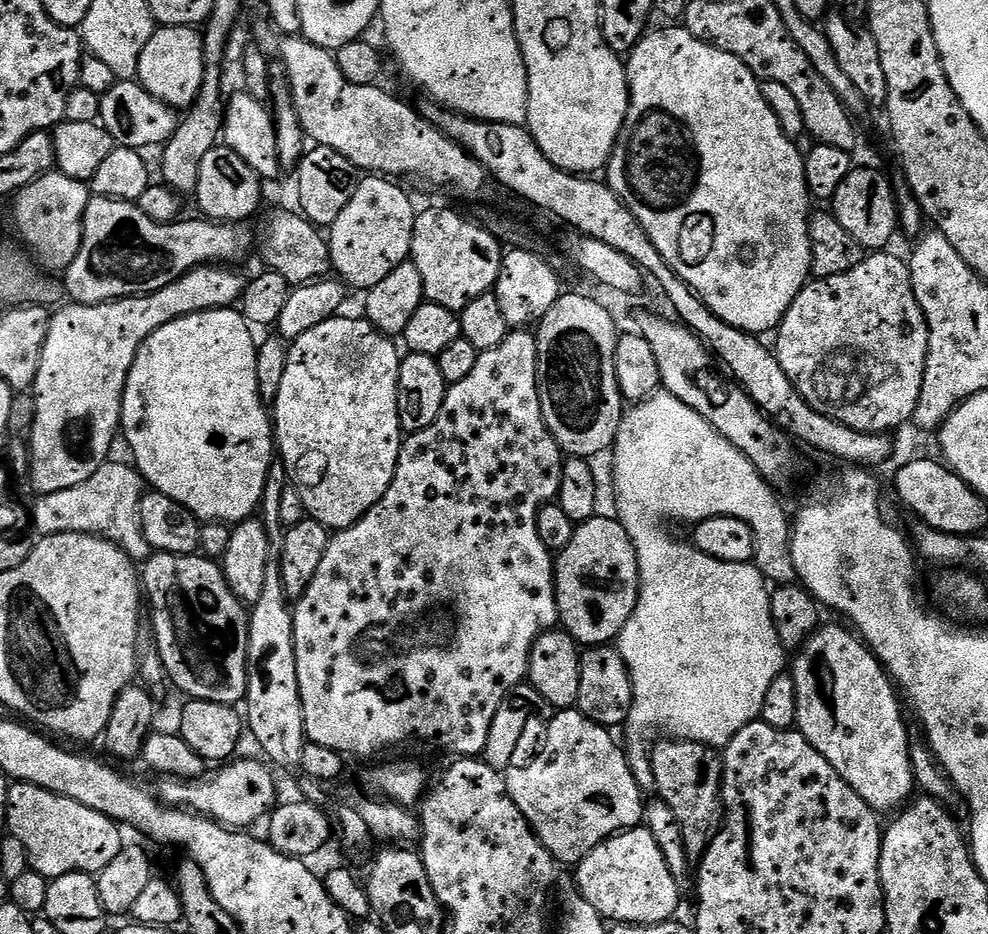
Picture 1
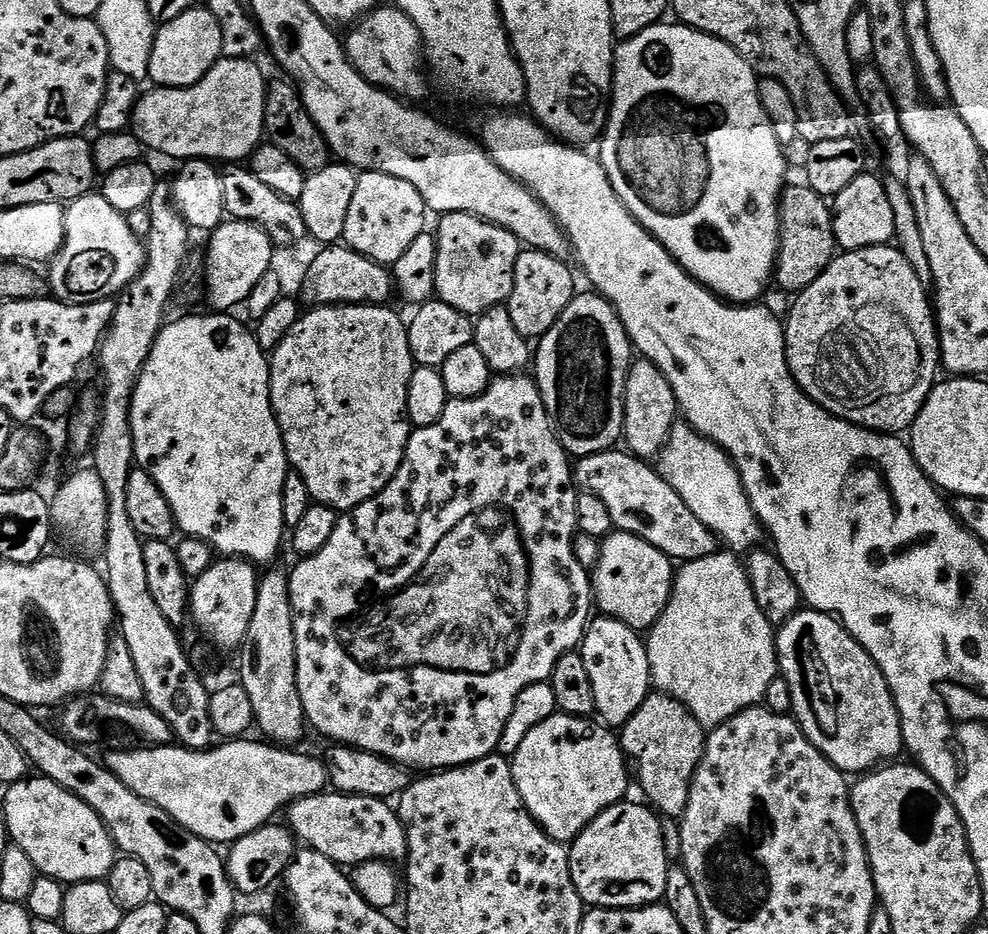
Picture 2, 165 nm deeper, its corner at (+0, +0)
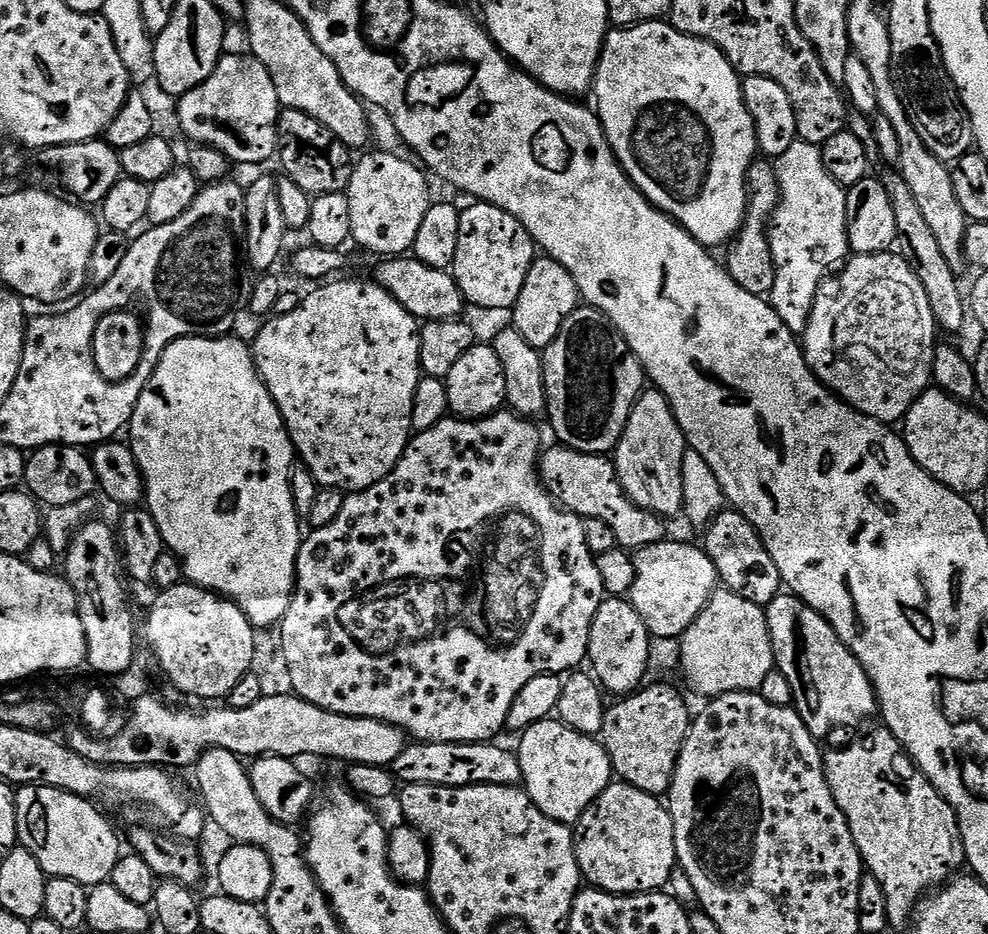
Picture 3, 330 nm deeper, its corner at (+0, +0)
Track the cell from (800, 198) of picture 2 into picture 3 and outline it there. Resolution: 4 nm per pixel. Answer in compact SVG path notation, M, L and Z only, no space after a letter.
M757 159L753 163L752 169L748 171L748 212L744 216L743 226L727 249L729 252L726 267L730 278L734 278L734 282L738 282L738 286L742 286L742 290L765 298L771 297L774 290L776 267L774 258L770 254L768 225L772 223L772 215L779 201L780 187L775 167L767 159Z

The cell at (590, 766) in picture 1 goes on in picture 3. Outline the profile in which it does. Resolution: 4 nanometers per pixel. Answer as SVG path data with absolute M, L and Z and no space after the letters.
M549 718L530 726L519 740L522 787L546 818L575 825L581 814L613 783L612 763L603 743L597 737L567 728L559 719Z

